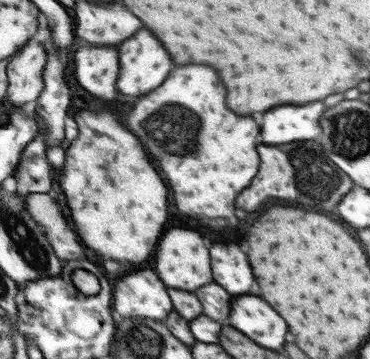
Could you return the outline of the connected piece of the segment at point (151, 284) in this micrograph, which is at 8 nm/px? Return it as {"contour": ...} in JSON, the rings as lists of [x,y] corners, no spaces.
{"contour":[[[153,270],[123,278],[115,290],[115,308],[123,316],[149,316],[155,320],[165,320],[175,310],[169,286]]]}

